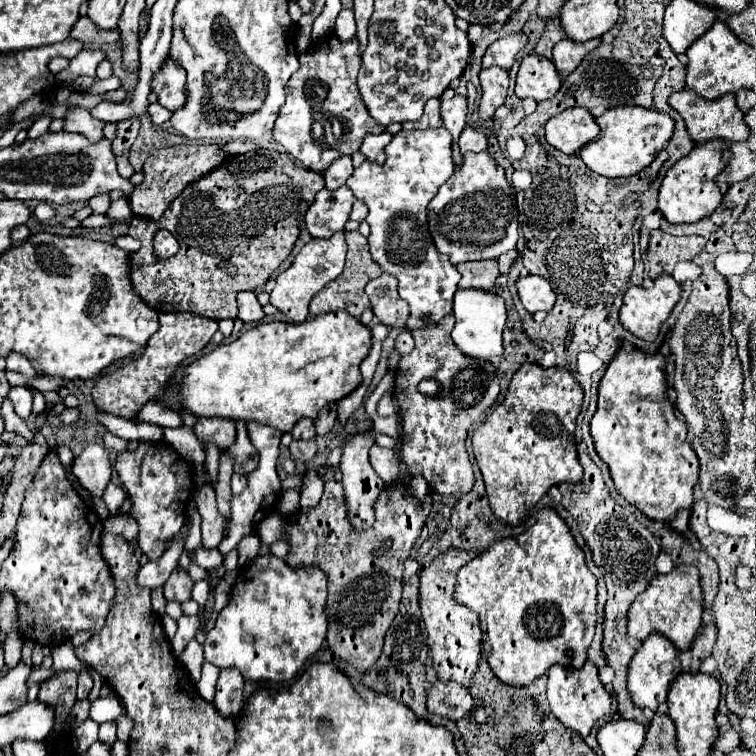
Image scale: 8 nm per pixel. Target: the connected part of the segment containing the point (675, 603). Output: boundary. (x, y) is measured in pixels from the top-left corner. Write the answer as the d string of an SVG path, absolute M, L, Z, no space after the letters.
M679 565L667 575L655 575L647 589L637 595L629 609L629 635L637 639L645 639L651 631L659 631L667 635L667 639L679 649L689 649L691 641L695 639L697 629L701 627L701 613L703 613L703 589L699 569L693 565Z

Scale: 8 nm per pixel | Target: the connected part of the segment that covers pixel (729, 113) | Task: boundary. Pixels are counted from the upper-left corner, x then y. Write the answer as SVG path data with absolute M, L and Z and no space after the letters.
M683 89L679 93L673 93L669 97L669 105L685 119L689 137L695 143L703 143L709 139L727 139L727 141L743 141L749 137L751 129L745 123L745 115L739 111L739 107L735 105L735 95L727 93L723 97L717 97L713 101L707 101L703 97L699 97L695 91L691 89Z

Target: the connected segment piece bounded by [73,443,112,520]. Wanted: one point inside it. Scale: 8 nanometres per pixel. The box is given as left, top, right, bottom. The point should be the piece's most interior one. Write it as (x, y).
(93, 469)

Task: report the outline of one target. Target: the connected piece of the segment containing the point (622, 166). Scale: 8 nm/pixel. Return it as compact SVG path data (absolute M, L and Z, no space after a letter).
M629 105L607 109L601 117L597 117L597 123L601 127L599 137L587 143L579 151L579 157L591 171L603 177L631 177L639 173L641 169L651 165L659 151L665 149L675 131L675 121L669 115Z

